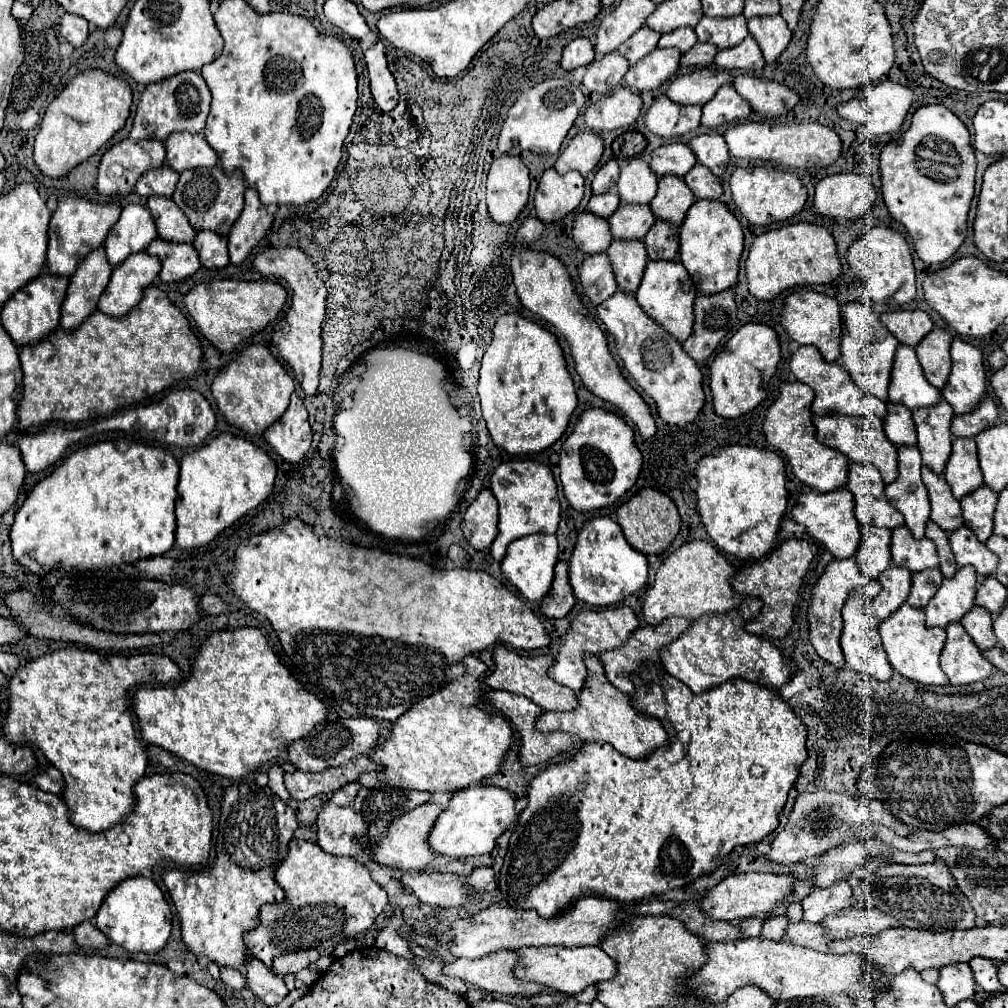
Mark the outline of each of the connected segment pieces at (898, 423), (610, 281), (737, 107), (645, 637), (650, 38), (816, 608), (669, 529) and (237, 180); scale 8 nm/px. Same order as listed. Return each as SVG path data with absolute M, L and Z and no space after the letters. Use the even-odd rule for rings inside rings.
M887 404L887 418L883 420L883 428L887 438L895 446L915 446L917 434L915 434L915 422L911 418L911 410L903 404Z
M607 254L587 256L579 268L579 280L583 284L585 296L593 306L599 306L617 290L617 282Z
M723 86L717 90L713 100L709 100L703 106L701 126L705 128L717 128L723 124L731 124L737 120L749 118L751 108L749 104L735 92L733 86Z
M667 618L663 620L659 626L641 626L639 630L635 630L631 634L631 638L625 642L625 646L617 648L617 650L607 650L603 654L599 654L603 666L605 666L605 674L609 678L609 682L621 690L623 694L629 694L633 696L635 692L635 684L631 680L631 676L637 672L637 666L643 666L647 662L653 662L653 664L661 664L661 658L659 658L659 652L669 646L669 642L677 640L685 630L689 630L691 626L691 620L687 618Z
M643 26L641 30L637 30L637 34L633 38L623 42L623 46L619 46L617 52L625 54L625 58L629 62L637 62L639 58L645 58L647 54L651 54L657 48L659 38L661 38L659 34L655 34L647 26Z
M849 558L849 560L833 560L825 568L825 574L819 578L817 586L813 588L813 600L809 606L809 640L811 640L813 648L817 650L817 654L837 668L845 666L843 652L839 646L841 628L843 628L843 616L841 616L843 604L855 588L865 586L867 582L869 582L869 578L859 570L857 562Z
M645 488L641 492L637 492L629 502L625 502L619 510L617 510L617 522L625 534L625 540L639 552L643 552L645 556L649 554L663 554L669 544L673 542L673 538L679 532L681 520L677 514L675 504L671 502L669 496L653 490L653 488Z
M215 166L213 170L183 172L173 192L173 200L189 218L195 230L211 230L211 232L217 232L219 236L227 236L233 222L239 218L243 210L243 192L245 192L245 184L239 172L235 172L233 176L227 176L221 170L221 166Z

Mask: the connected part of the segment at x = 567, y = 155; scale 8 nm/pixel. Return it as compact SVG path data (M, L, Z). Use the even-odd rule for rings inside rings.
M581 132L561 152L561 156L555 162L555 170L559 174L577 170L581 176L587 176L599 164L601 154L603 154L601 136L595 132Z

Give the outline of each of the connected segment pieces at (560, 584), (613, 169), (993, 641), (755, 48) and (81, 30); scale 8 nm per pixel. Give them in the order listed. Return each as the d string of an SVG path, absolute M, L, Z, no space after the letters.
M557 562L555 580L551 590L545 594L541 602L541 612L547 618L563 618L571 612L573 604L575 604L575 596L569 584L569 566L565 562Z
M609 160L605 166L599 168L599 172L593 178L591 190L593 194L607 194L615 190L615 184L619 180L619 164L617 160Z
M973 606L973 610L967 612L967 616L963 616L961 624L967 630L967 634L973 638L973 642L979 646L979 650L991 650L997 646L997 638L991 628L993 620L991 614L987 614L987 610Z
M749 36L739 46L717 52L715 64L723 70L751 70L757 72L765 66L759 44Z
M65 14L61 18L59 30L61 30L61 36L69 44L73 44L75 48L83 46L87 42L87 38L89 38L89 24L81 16L75 16L75 14Z

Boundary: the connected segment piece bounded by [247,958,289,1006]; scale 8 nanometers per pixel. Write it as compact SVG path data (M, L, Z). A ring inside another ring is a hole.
M251 958L247 964L247 986L267 1004L275 1006L287 996L287 986L281 976L275 976L263 966L257 958Z

